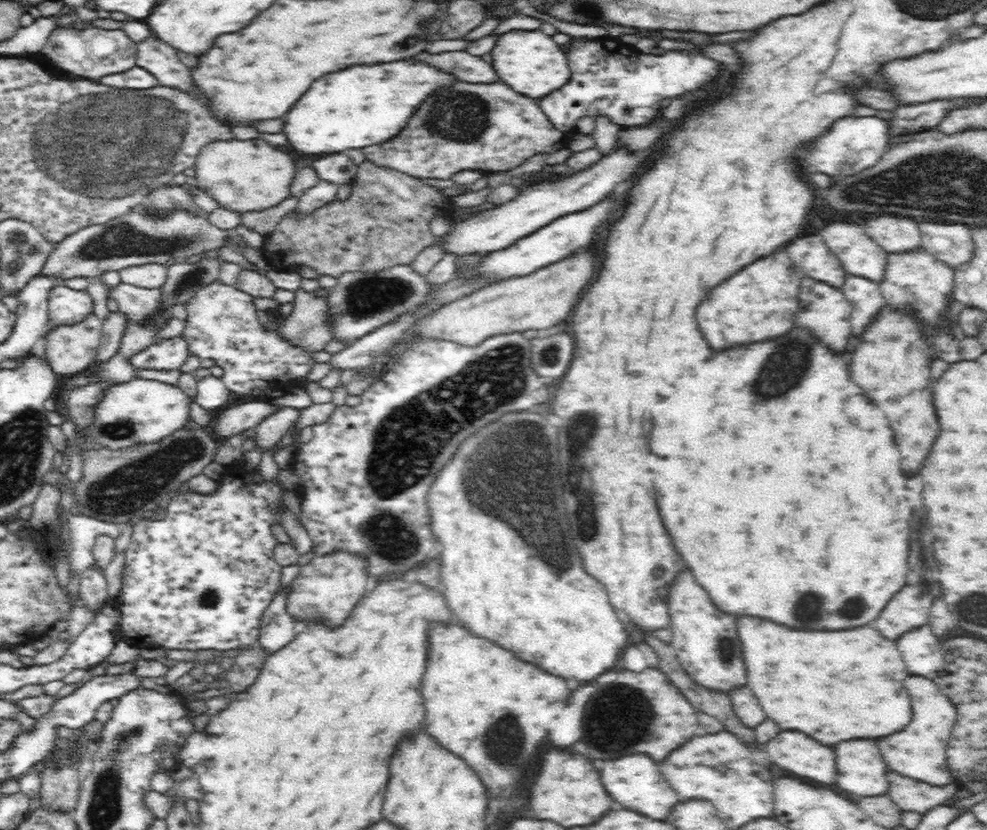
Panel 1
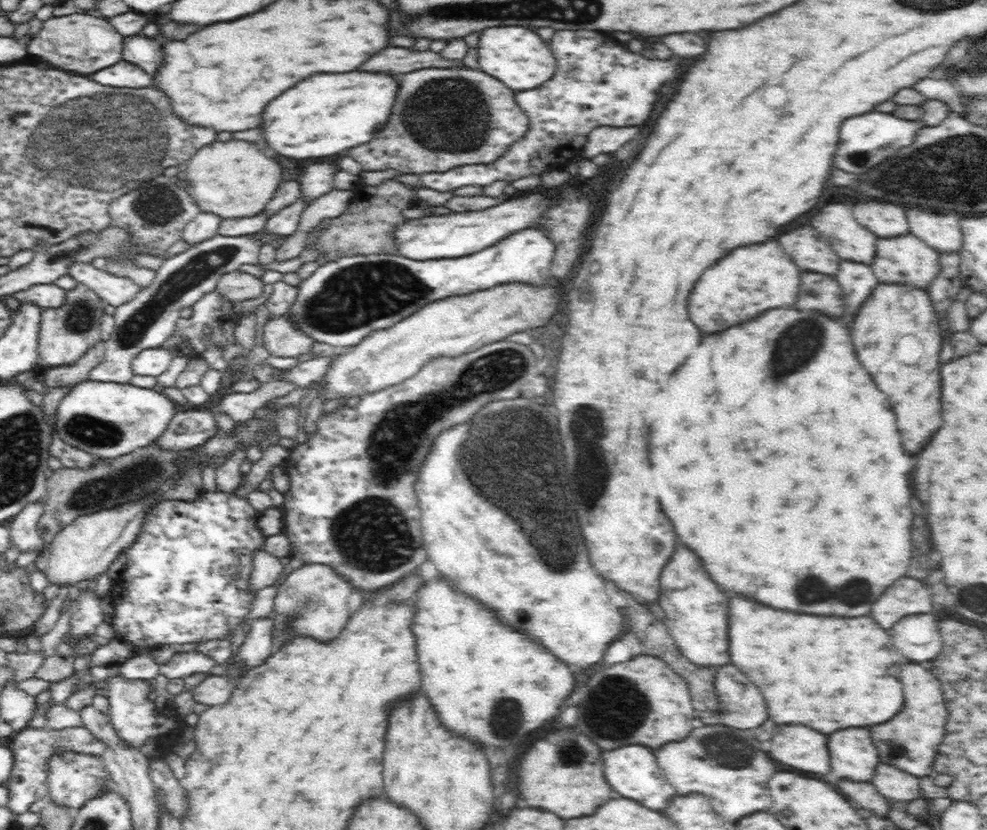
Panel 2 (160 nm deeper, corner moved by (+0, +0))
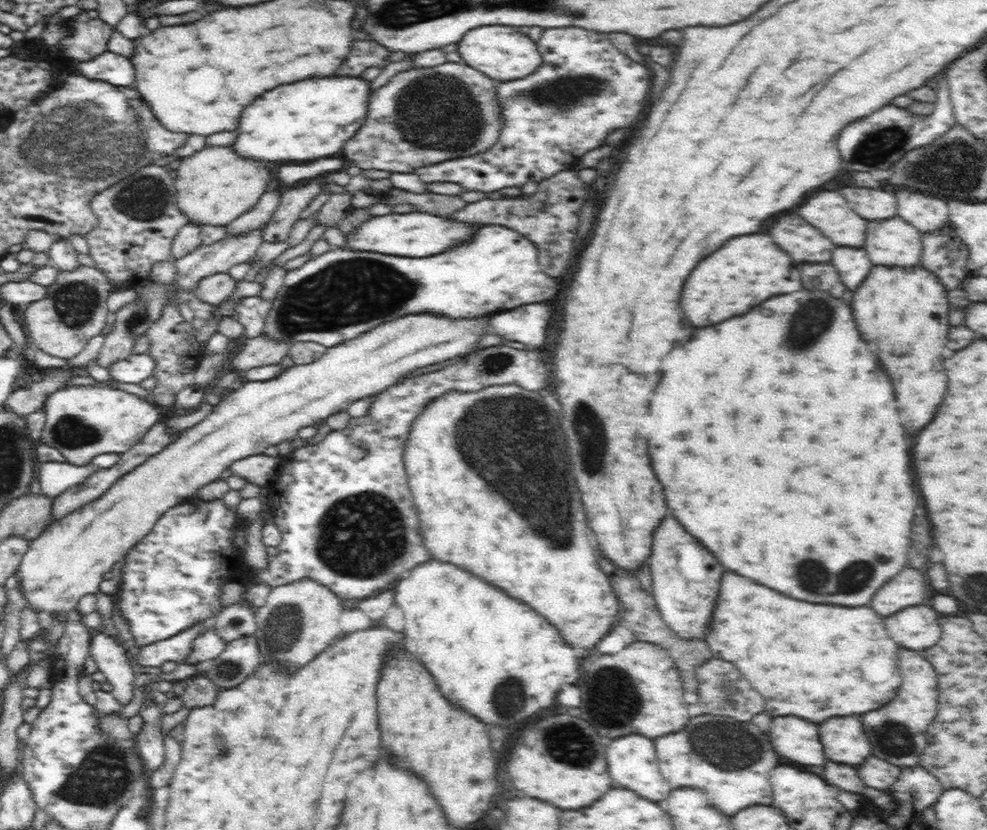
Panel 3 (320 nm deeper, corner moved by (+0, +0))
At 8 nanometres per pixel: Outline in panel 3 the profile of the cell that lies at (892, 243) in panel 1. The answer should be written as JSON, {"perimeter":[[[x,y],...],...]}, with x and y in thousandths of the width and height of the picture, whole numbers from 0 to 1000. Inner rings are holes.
{"perimeter":[[[853,224],[851,234],[865,255],[878,266],[894,266],[909,258],[908,237],[903,230],[875,224]]]}

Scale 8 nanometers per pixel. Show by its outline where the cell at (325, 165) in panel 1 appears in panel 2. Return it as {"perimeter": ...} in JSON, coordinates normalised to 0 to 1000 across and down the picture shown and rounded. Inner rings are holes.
{"perimeter":[[[330,195],[312,200],[302,219],[304,220],[304,240],[308,242],[308,247],[312,248],[323,236],[338,228],[338,210],[340,208],[340,202]]]}

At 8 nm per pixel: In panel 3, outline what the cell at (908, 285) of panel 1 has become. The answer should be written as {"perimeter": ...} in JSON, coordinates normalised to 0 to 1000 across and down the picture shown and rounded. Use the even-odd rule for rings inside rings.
{"perimeter":[[[912,259],[894,266],[878,266],[875,300],[886,319],[914,320],[921,324],[932,317],[933,281]]]}

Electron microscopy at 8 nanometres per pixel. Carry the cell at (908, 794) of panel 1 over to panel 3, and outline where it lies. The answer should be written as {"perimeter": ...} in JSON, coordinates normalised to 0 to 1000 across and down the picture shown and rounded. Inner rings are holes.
{"perimeter":[[[887,911],[878,912],[873,922],[865,923],[865,925],[877,947],[893,953],[898,952],[902,945],[906,945],[913,930],[911,923]]]}

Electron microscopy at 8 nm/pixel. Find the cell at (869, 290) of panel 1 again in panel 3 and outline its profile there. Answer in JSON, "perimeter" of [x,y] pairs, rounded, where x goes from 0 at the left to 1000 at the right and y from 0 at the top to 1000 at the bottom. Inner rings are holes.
{"perimeter":[[[846,295],[841,314],[856,346],[864,351],[879,333],[884,318],[873,296]]]}

